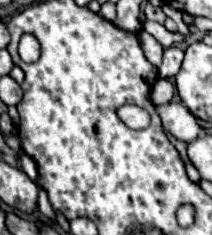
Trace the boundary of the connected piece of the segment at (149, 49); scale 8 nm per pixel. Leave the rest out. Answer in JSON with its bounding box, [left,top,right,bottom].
[139,31,163,67]

